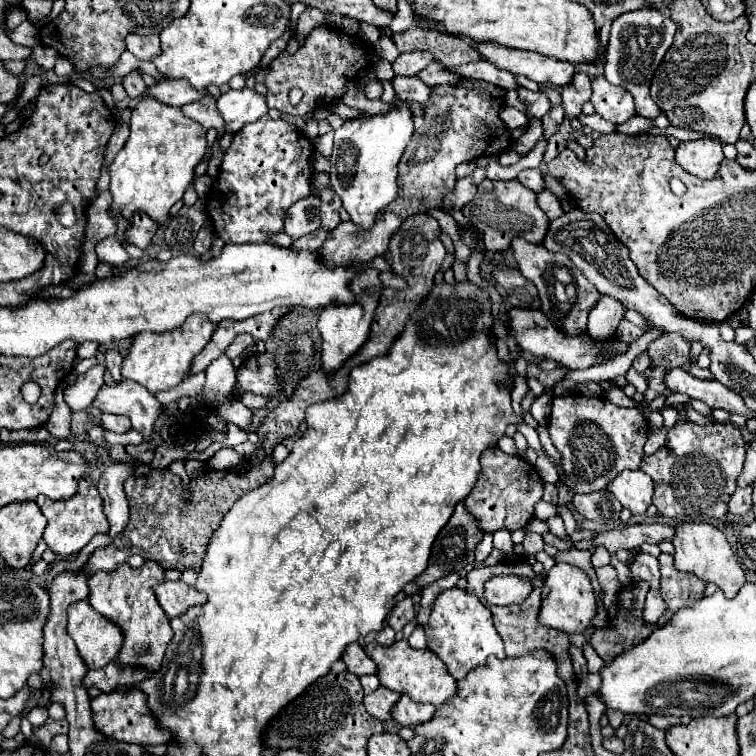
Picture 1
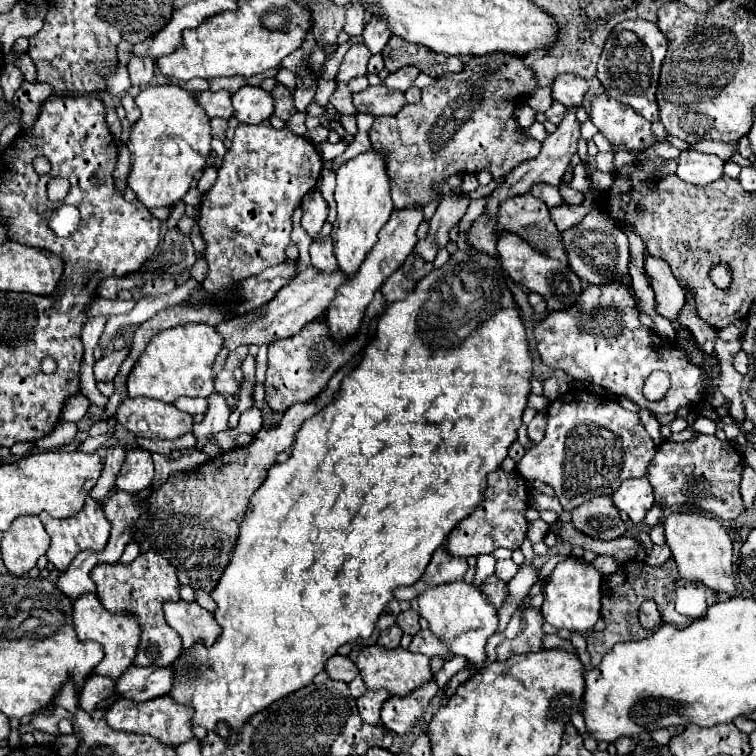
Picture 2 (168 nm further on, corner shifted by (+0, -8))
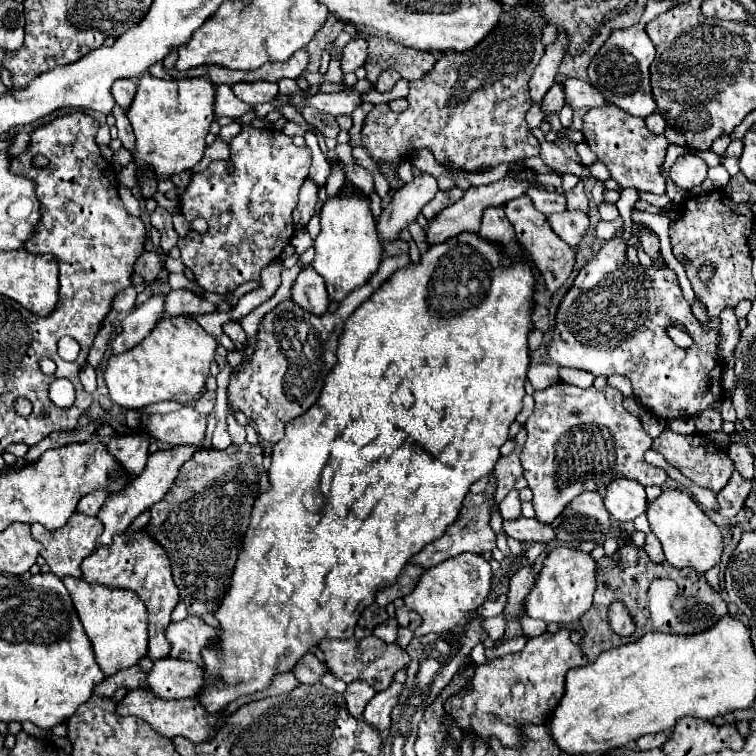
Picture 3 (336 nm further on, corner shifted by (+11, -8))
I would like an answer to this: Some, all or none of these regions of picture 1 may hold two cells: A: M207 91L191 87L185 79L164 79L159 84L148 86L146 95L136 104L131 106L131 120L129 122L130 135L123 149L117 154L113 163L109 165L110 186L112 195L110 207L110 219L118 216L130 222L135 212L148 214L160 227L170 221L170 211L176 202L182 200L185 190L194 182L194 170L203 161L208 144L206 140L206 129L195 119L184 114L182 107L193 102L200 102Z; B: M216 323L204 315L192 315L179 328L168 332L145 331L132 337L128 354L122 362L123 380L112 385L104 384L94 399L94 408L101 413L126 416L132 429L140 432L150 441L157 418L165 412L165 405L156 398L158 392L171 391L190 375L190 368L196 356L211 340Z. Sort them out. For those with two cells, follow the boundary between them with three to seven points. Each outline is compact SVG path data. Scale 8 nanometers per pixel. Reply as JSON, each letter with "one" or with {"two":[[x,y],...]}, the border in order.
{"A":{"two":[[146,95],[154,96],[165,103],[181,107]]},"B":{"two":[[123,379],[135,381],[155,395]]}}

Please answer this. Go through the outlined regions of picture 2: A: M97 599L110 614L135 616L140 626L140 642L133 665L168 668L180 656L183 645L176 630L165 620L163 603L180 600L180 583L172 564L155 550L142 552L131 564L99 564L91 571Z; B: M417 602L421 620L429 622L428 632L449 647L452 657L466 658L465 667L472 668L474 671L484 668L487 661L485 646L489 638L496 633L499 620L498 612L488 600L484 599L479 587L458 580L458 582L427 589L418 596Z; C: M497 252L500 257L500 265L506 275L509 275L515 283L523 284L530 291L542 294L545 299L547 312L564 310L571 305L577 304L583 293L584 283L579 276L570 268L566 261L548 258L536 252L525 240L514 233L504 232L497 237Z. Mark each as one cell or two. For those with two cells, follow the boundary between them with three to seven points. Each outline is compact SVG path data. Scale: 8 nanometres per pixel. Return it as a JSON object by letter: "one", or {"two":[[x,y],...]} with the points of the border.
{"A":"one","B":"one","C":"one"}

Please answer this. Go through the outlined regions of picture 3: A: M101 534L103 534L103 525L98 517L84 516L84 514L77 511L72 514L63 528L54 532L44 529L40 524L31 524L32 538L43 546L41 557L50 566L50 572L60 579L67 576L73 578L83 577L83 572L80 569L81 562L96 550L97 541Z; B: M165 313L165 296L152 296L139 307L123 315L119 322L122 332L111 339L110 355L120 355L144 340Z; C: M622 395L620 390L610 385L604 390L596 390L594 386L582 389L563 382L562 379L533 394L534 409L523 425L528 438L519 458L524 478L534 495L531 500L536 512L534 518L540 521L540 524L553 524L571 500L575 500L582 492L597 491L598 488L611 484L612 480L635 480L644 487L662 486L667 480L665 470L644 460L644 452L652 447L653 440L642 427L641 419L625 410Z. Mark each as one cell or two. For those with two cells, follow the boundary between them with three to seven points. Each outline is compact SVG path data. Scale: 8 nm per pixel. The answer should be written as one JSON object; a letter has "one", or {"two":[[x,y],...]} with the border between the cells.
{"A":"one","B":"one","C":"one"}

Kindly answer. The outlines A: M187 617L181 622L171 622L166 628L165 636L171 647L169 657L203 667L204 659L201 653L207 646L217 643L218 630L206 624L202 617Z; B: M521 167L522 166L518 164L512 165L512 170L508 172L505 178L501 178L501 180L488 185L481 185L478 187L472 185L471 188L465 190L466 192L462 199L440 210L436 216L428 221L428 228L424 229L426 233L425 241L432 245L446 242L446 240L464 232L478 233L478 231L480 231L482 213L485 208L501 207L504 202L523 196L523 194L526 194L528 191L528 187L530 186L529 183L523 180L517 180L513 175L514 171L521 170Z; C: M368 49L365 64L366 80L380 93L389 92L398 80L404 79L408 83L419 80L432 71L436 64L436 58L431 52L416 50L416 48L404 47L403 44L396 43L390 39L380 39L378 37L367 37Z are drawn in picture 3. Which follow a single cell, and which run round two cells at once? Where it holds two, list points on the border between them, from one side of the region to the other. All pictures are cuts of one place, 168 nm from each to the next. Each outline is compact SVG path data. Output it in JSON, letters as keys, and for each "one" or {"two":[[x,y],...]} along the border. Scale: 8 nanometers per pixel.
{"A":"one","B":"one","C":{"two":[[401,78],[393,69],[386,69],[377,78],[375,86]]}}

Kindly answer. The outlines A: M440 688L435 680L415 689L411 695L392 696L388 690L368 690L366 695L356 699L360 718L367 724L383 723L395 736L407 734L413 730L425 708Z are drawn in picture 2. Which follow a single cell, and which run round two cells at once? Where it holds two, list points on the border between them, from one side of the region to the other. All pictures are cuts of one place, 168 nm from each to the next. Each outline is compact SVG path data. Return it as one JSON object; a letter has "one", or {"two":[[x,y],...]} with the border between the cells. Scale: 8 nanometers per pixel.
{"A":{"two":[[391,695],[380,708],[379,717],[381,722]]}}

